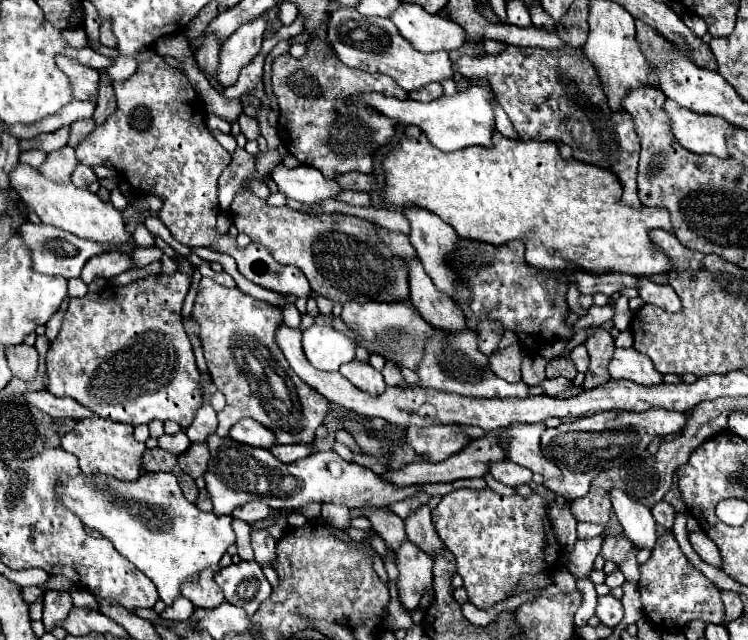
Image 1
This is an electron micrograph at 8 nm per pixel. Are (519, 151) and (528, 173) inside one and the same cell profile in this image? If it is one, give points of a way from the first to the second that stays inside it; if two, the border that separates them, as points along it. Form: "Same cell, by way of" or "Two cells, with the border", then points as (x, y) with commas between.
Same cell, by way of (520, 164)

